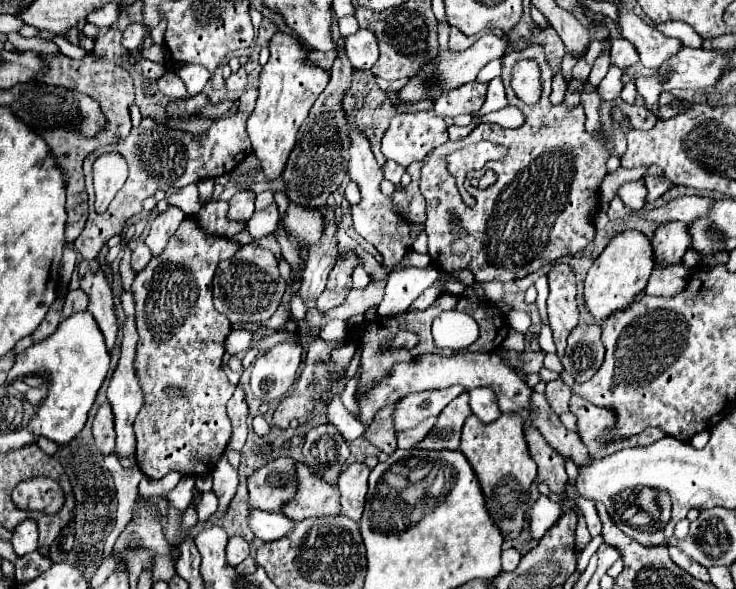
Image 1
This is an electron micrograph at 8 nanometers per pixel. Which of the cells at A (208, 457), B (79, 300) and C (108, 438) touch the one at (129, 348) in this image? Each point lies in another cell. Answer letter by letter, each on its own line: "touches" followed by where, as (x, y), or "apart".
A: touches (139, 385)
B: apart
C: touches (114, 425)

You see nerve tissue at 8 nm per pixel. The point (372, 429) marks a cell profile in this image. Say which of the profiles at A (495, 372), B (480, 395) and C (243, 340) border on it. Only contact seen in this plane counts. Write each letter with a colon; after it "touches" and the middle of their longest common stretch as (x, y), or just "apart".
A: touches (377, 411)
B: apart
C: apart

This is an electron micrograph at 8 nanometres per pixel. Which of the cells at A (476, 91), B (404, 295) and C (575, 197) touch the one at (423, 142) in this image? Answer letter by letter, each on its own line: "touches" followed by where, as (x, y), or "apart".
A: touches (437, 114)
B: apart
C: touches (435, 147)

